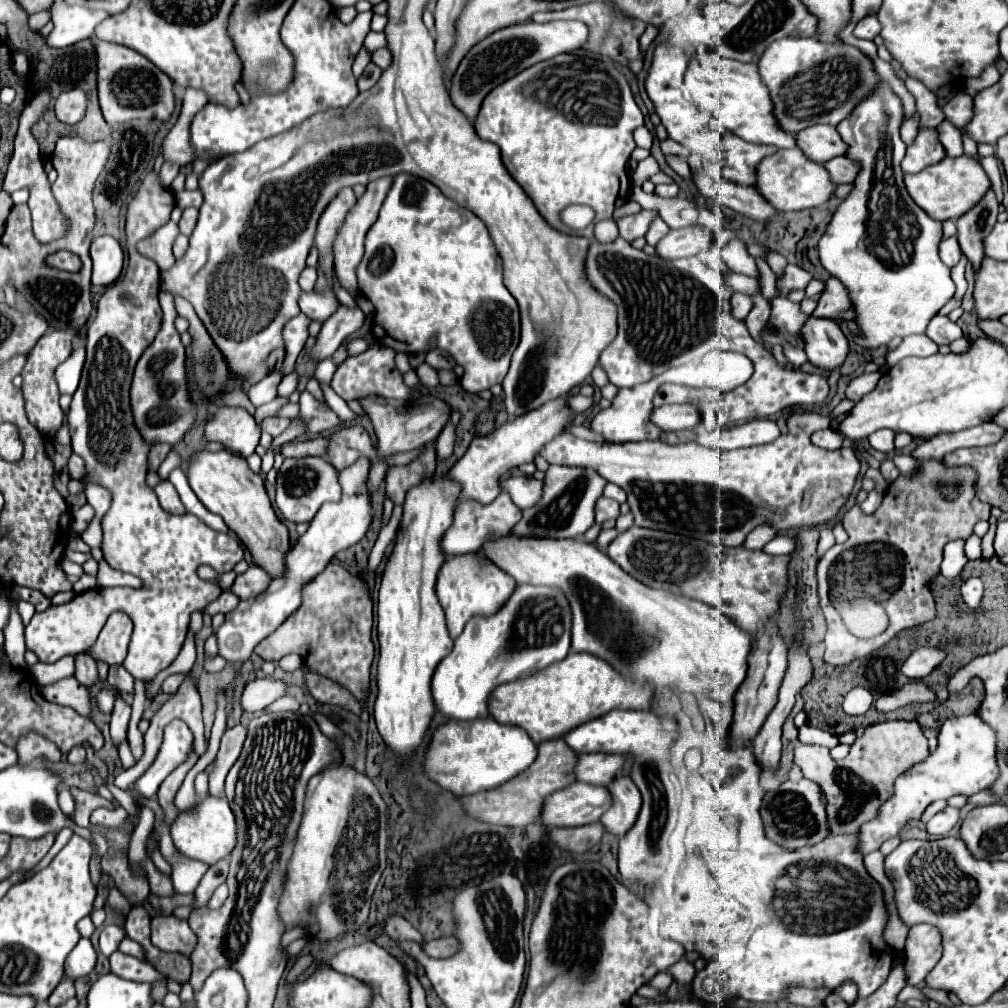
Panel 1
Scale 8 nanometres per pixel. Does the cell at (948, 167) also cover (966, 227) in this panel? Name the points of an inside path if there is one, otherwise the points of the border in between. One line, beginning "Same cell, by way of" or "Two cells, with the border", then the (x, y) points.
Two cells, with the border (955, 221), (957, 221), (959, 216), (967, 212), (968, 209), (971, 209), (972, 205), (975, 205), (976, 201), (979, 201), (985, 192)

